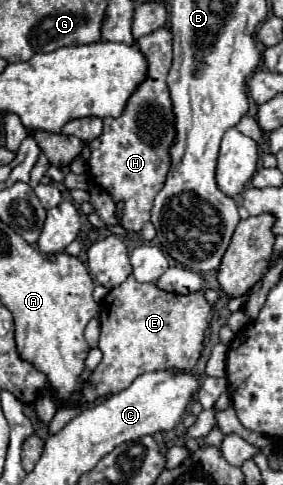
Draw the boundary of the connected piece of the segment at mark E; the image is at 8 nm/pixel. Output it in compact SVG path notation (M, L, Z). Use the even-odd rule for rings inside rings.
M129 275L119 287L103 297L99 319L99 349L103 351L103 359L93 371L81 403L95 401L99 395L119 393L127 389L135 377L155 369L177 367L191 371L201 357L205 331L213 321L213 311L203 293L167 293L155 283L139 283Z

